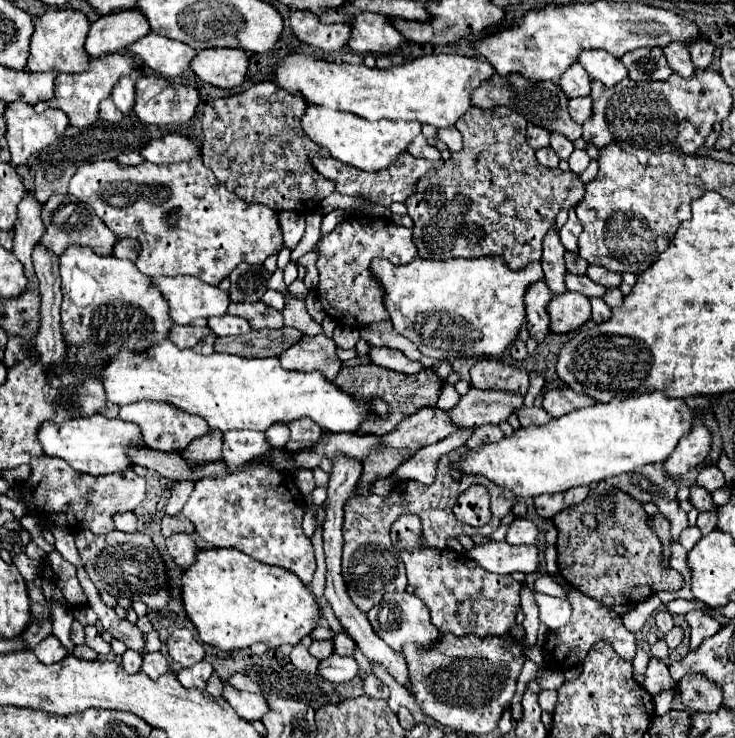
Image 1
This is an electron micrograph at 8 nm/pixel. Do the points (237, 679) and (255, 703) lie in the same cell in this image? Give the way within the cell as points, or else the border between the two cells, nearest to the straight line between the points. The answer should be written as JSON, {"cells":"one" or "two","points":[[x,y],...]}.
{"cells":"two","points":[[227,683],[230,683],[234,688],[237,688],[241,691],[263,693]]}

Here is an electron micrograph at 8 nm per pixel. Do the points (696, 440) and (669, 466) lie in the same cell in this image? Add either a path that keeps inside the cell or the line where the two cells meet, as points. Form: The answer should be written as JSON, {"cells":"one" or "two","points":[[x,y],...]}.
{"cells":"one","points":[[696,449]]}

